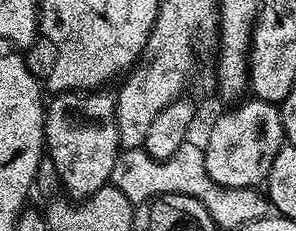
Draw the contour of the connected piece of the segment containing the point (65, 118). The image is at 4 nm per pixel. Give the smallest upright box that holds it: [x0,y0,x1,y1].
[46,90,120,200]

